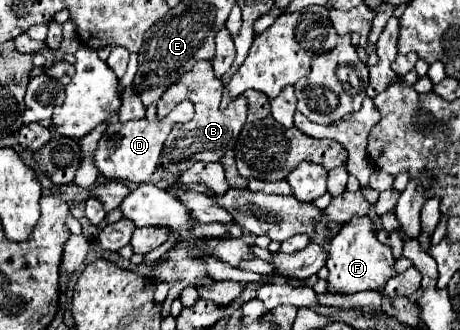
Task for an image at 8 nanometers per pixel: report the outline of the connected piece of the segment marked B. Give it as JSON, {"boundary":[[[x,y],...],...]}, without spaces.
{"boundary":[[[199,61],[189,73],[185,73],[175,85],[171,85],[165,91],[165,97],[161,97],[161,101],[157,103],[157,117],[165,117],[169,115],[169,111],[179,105],[181,101],[191,101],[195,105],[195,117],[189,123],[177,125],[175,127],[175,137],[167,139],[163,145],[163,153],[161,153],[161,167],[167,173],[173,173],[175,177],[181,175],[183,171],[187,171],[189,163],[195,161],[215,161],[219,163],[221,157],[235,147],[237,137],[247,121],[247,101],[243,97],[237,97],[235,101],[231,101],[231,105],[225,111],[219,111],[219,103],[221,103],[221,95],[223,95],[223,83],[221,79],[213,77],[213,67],[209,61]]]}

